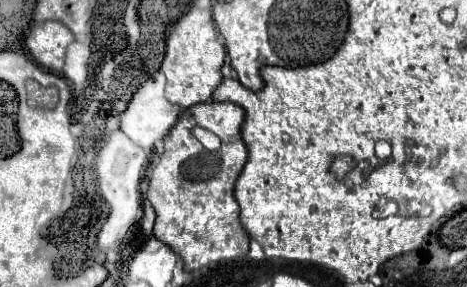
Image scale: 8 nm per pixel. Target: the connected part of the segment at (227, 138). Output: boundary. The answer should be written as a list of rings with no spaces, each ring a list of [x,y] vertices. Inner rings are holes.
[[[198,103],[178,117],[178,123],[164,139],[164,155],[154,165],[148,199],[156,209],[154,237],[166,243],[184,261],[184,271],[208,263],[242,257],[250,249],[250,235],[240,223],[240,207],[234,197],[234,183],[248,159],[240,135],[244,109],[234,103]],[[204,127],[220,139],[216,151],[208,151],[194,139],[192,129]]]

